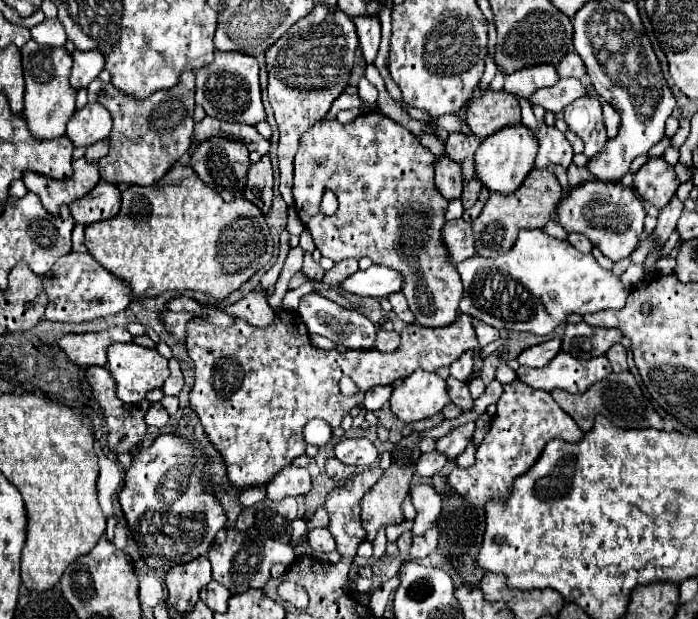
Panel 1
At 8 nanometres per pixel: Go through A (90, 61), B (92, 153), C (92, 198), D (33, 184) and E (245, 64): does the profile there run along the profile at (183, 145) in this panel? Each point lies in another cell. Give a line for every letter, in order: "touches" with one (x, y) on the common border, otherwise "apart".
A: touches (91, 80)
B: touches (107, 151)
C: touches (107, 182)
D: touches (98, 170)
E: touches (194, 86)

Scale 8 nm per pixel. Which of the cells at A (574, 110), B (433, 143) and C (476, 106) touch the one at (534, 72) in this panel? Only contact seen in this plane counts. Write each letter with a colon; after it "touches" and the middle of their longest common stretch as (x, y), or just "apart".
A: apart
B: apart
C: touches (509, 92)

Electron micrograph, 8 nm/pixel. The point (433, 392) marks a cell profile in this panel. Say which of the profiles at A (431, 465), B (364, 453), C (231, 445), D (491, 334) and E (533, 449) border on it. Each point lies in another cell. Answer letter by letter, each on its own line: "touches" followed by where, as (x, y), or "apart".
A: apart
B: apart
C: touches (416, 369)
D: apart
E: apart

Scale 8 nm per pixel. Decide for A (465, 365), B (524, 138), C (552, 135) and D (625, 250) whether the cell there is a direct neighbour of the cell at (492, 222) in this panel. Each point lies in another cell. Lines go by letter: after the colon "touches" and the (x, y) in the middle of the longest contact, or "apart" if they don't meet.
A: apart
B: touches (516, 189)
C: touches (542, 167)
D: touches (556, 205)

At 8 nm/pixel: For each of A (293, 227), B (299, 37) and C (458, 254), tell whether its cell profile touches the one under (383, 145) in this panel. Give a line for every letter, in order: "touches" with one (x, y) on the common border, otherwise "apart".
A: touches (298, 217)
B: touches (294, 157)
C: touches (445, 244)

